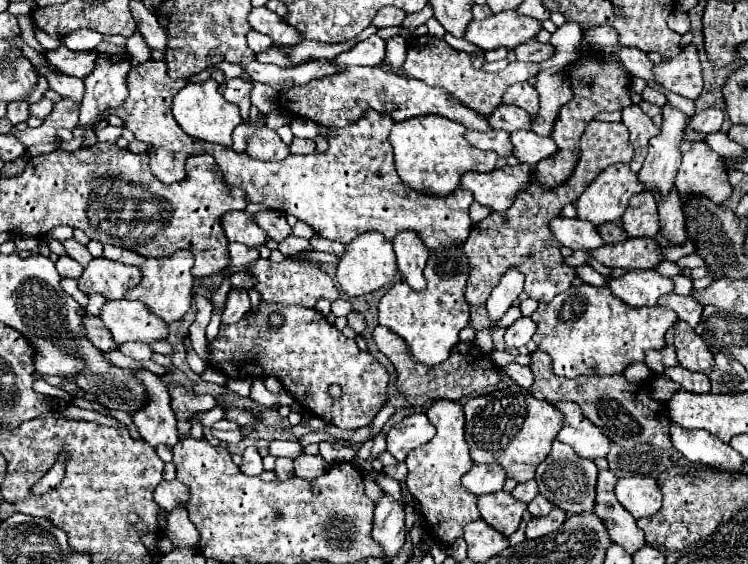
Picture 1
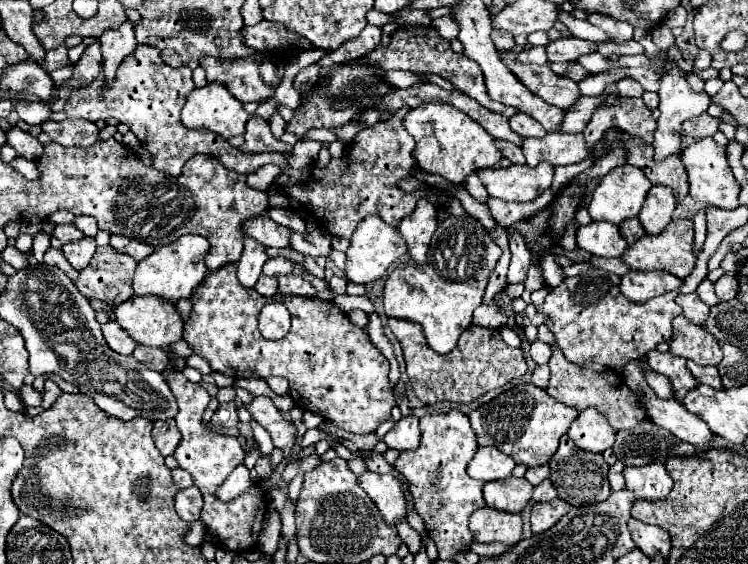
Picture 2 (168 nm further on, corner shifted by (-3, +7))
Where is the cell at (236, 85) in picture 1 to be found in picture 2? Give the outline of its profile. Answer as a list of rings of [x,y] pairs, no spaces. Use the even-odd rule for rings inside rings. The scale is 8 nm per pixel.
[[[249,118],[245,130],[245,144],[241,146],[243,152],[289,152],[293,146],[277,140],[269,128],[269,122],[263,118]]]

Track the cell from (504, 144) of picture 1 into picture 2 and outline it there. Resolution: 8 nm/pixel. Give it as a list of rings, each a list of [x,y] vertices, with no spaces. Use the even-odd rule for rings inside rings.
[[[495,140],[495,146],[497,146],[497,148],[501,150],[501,154],[503,154],[505,158],[509,158],[513,164],[525,164],[525,156],[523,156],[523,152],[521,152],[519,146],[515,146],[515,144],[507,142],[507,140]]]

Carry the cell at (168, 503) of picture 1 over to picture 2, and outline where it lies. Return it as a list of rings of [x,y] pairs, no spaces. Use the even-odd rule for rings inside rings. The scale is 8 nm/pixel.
[[[197,486],[183,488],[175,494],[175,510],[185,522],[197,520],[201,506],[203,506],[203,498],[201,498],[201,492]]]

